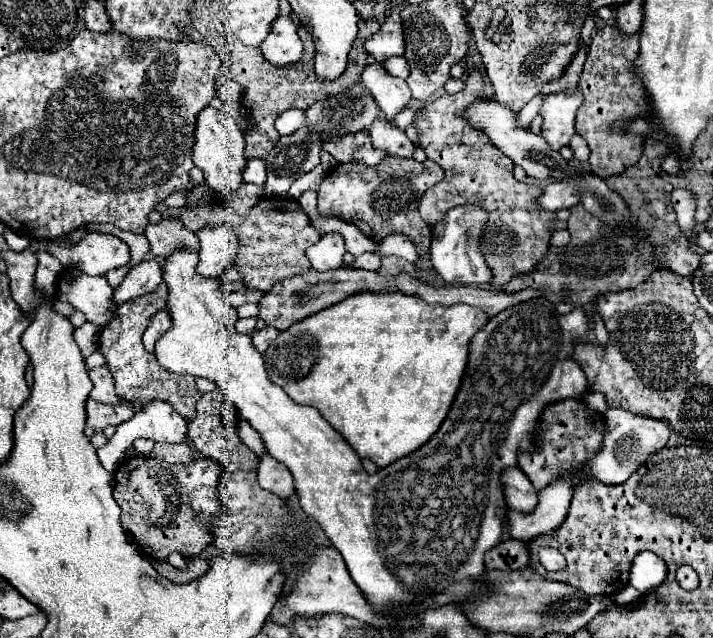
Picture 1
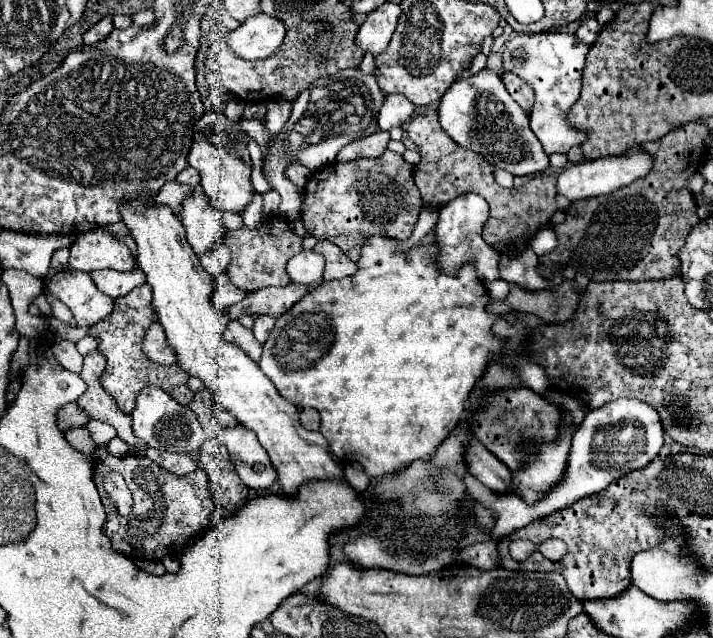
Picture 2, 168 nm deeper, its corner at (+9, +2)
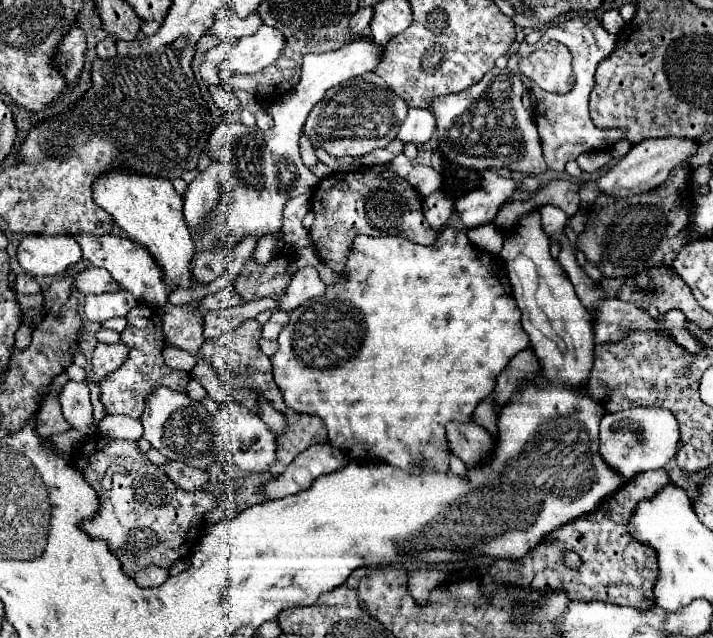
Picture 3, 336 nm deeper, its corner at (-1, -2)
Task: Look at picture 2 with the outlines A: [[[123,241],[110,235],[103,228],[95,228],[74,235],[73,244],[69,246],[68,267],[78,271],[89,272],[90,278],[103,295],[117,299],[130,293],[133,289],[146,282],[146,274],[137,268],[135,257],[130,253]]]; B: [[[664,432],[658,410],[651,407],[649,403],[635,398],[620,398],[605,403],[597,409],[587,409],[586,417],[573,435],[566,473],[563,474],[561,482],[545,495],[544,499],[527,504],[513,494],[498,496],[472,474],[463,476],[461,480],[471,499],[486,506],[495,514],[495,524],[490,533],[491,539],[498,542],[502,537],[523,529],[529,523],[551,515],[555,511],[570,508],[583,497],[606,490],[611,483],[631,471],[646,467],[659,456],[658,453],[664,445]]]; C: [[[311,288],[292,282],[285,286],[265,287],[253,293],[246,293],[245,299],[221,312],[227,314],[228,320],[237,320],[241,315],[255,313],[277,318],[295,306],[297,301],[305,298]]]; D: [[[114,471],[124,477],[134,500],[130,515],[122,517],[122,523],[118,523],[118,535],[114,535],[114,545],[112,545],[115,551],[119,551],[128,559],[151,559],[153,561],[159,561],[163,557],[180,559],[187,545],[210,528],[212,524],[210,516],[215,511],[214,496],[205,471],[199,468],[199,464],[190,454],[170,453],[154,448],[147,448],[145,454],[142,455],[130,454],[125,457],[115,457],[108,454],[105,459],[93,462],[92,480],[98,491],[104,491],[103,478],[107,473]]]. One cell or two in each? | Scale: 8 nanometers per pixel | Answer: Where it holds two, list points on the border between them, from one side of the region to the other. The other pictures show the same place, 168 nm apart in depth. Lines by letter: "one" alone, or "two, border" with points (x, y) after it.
A: two, border (137, 268), (131, 271), (97, 269), (89, 272)
B: one
C: one
D: two, border (145, 453), (152, 461), (174, 474), (184, 475), (198, 468)

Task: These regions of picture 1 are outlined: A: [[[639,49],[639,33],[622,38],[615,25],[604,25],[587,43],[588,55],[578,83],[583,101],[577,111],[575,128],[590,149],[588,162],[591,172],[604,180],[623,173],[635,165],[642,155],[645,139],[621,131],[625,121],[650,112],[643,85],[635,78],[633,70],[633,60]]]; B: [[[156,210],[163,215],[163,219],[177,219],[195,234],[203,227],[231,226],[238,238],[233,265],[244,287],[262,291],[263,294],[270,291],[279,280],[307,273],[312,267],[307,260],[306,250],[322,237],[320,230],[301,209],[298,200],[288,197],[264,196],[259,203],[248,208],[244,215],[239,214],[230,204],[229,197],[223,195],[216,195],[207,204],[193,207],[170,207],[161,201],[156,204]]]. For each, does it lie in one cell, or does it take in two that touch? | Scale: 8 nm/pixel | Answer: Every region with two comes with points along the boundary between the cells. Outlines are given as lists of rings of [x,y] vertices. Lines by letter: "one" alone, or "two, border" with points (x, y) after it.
A: one
B: one

